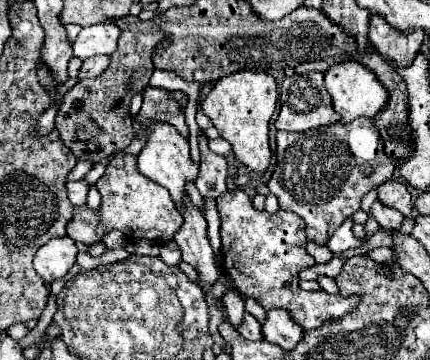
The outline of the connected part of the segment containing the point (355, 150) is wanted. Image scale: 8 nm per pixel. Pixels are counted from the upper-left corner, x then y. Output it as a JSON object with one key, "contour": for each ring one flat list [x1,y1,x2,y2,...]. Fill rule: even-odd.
{"contour":[[357,118,349,124,335,122,319,130,277,132,277,166,267,186,269,192,277,196,281,210,295,212,305,220,305,232,309,240,313,240,315,244,327,244,333,230,337,230,349,216,353,216,359,210,361,198,371,188,387,182,393,176,393,170,395,166,383,150,383,142,373,120]]}

